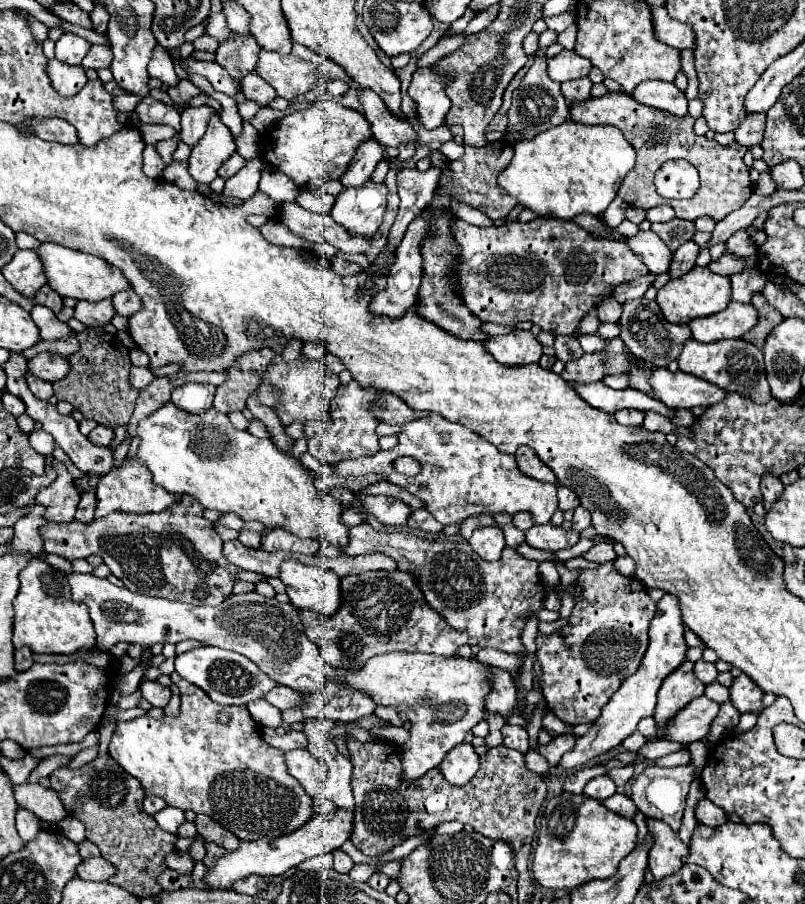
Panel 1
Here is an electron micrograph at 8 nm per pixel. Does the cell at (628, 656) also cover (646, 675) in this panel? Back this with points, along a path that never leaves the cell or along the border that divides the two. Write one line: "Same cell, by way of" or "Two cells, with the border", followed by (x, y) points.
Two cells, with the border (593, 724), (601, 715), (604, 705), (608, 704), (612, 695), (622, 686), (622, 683), (640, 668), (649, 645), (649, 626), (655, 617), (657, 604)

